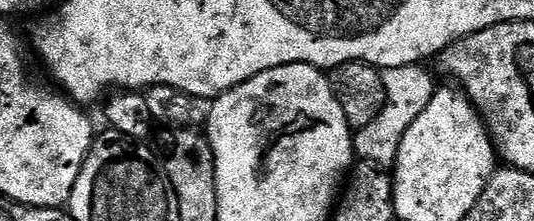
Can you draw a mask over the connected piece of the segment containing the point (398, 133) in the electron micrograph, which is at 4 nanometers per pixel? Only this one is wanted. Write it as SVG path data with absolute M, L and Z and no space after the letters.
M418 64L397 66L396 68L382 69L385 82L385 106L369 126L358 129L354 133L355 155L364 164L373 164L384 170L394 169L395 159L401 150L401 138L405 138L405 130L417 122L417 118L425 111L425 106L435 96L437 83L426 72L426 67Z

